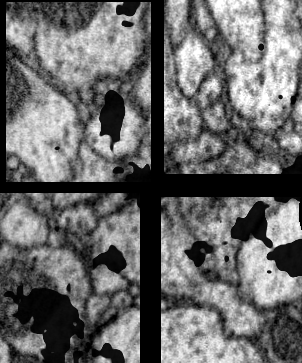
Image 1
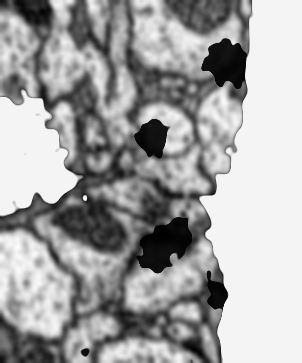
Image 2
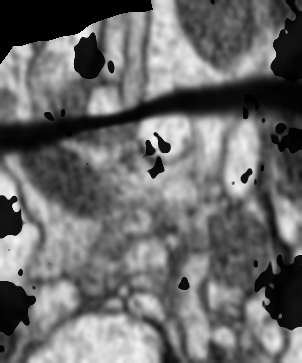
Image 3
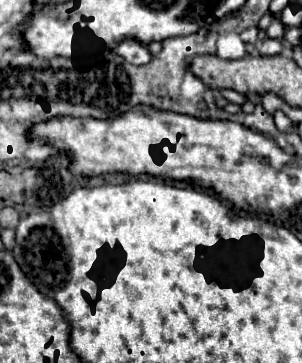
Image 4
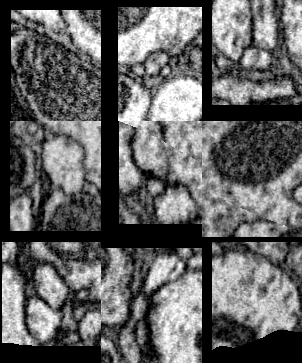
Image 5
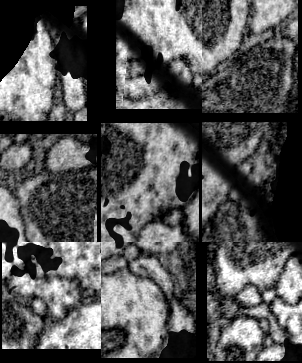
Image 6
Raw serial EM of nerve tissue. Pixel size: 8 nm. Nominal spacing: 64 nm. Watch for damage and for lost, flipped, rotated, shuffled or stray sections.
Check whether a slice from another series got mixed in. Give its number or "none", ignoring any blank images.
4

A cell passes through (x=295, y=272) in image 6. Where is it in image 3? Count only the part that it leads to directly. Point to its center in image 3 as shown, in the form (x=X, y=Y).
(x=258, y=310)

